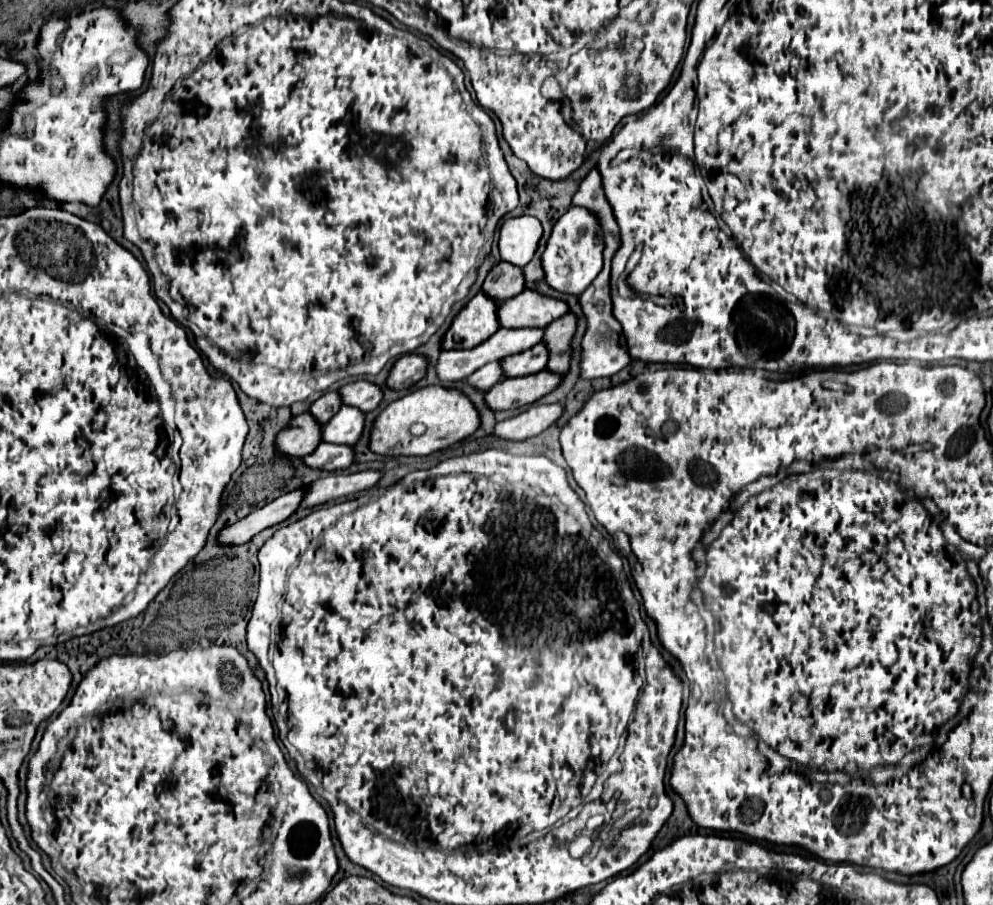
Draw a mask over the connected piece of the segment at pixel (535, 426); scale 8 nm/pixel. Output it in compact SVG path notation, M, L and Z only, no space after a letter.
M560 403L554 405L530 405L528 411L510 417L506 421L496 423L494 435L500 439L508 441L524 441L528 437L540 435L544 429L548 429L554 421L556 415L560 415Z

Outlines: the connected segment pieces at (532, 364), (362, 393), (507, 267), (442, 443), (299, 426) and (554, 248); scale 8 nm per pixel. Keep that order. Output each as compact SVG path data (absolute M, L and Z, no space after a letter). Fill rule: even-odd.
M538 343L528 351L500 359L500 367L504 371L504 377L524 377L544 371L546 361L548 361L548 349L544 347L544 343Z
M354 381L348 385L342 385L338 389L340 401L342 405L350 405L360 409L362 413L368 413L372 409L378 407L378 403L382 401L382 391L378 385L368 383L368 381Z
M504 261L498 263L488 273L488 277L482 285L482 291L496 303L502 303L502 301L518 295L520 291L524 291L524 283L520 283L520 267L514 267Z
M430 385L392 401L372 423L368 447L378 455L392 455L392 457L430 455L470 437L478 429L478 425L480 425L480 417L474 405L460 391L444 389L440 385ZM414 423L422 423L426 427L426 431L418 437L410 433L410 427Z
M310 413L292 417L288 427L276 435L276 453L286 457L304 457L310 455L320 443L320 425Z
M580 207L568 209L554 225L552 235L546 243L546 251L542 253L542 269L546 283L558 293L580 295L600 273L602 251L604 241L600 239L600 225L596 223L596 219L592 219L592 213Z

